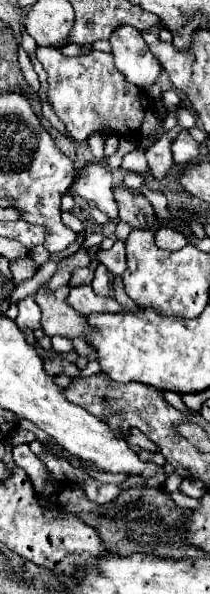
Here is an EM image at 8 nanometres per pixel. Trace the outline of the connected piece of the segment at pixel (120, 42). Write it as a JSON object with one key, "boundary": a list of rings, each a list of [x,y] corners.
{"boundary":[[[119,26],[111,34],[111,48],[115,56],[115,66],[125,74],[127,82],[147,88],[159,76],[159,62],[145,46],[141,32],[133,26]]]}

